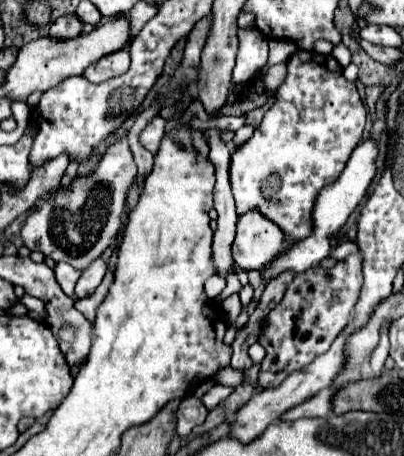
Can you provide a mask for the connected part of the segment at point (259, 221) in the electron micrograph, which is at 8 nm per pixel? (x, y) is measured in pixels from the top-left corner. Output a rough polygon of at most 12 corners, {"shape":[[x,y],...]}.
{"shape":[[251,211],[237,221],[233,259],[261,269],[283,251],[277,225]]}

